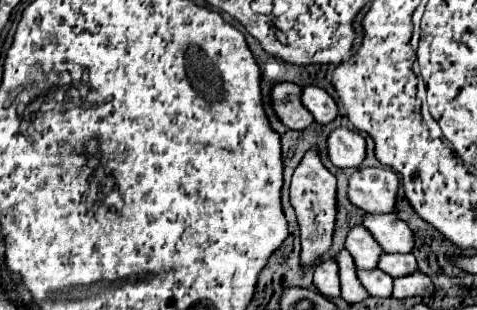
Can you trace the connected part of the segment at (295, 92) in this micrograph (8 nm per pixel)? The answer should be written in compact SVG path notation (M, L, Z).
M275 84L271 90L271 106L277 118L291 130L301 130L313 122L313 116L301 104L301 88L297 84Z

